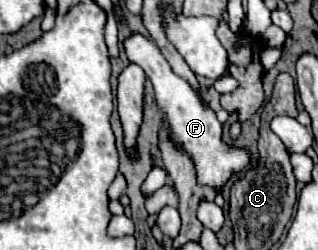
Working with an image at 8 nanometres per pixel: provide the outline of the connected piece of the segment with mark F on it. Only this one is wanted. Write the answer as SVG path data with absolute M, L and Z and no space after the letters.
M134 34L124 44L126 44L128 58L134 64L138 64L146 72L146 76L150 78L154 92L156 92L156 104L158 104L158 110L162 114L162 120L168 122L170 138L176 146L182 146L186 150L186 154L190 156L190 160L194 162L198 184L210 186L220 194L224 184L234 174L238 174L246 166L250 166L250 162L252 162L250 150L248 148L236 148L234 144L222 140L222 128L224 126L216 118L214 110L202 102L200 94L184 78L180 78L172 72L170 64L166 62L162 52L158 50L158 46L150 38Z

